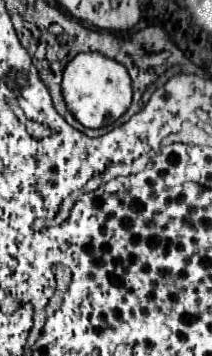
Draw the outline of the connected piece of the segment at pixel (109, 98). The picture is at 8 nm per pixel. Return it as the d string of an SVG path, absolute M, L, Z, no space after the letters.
M78 53L64 69L62 95L68 111L84 127L100 129L118 121L132 103L132 81L124 65L100 53Z

